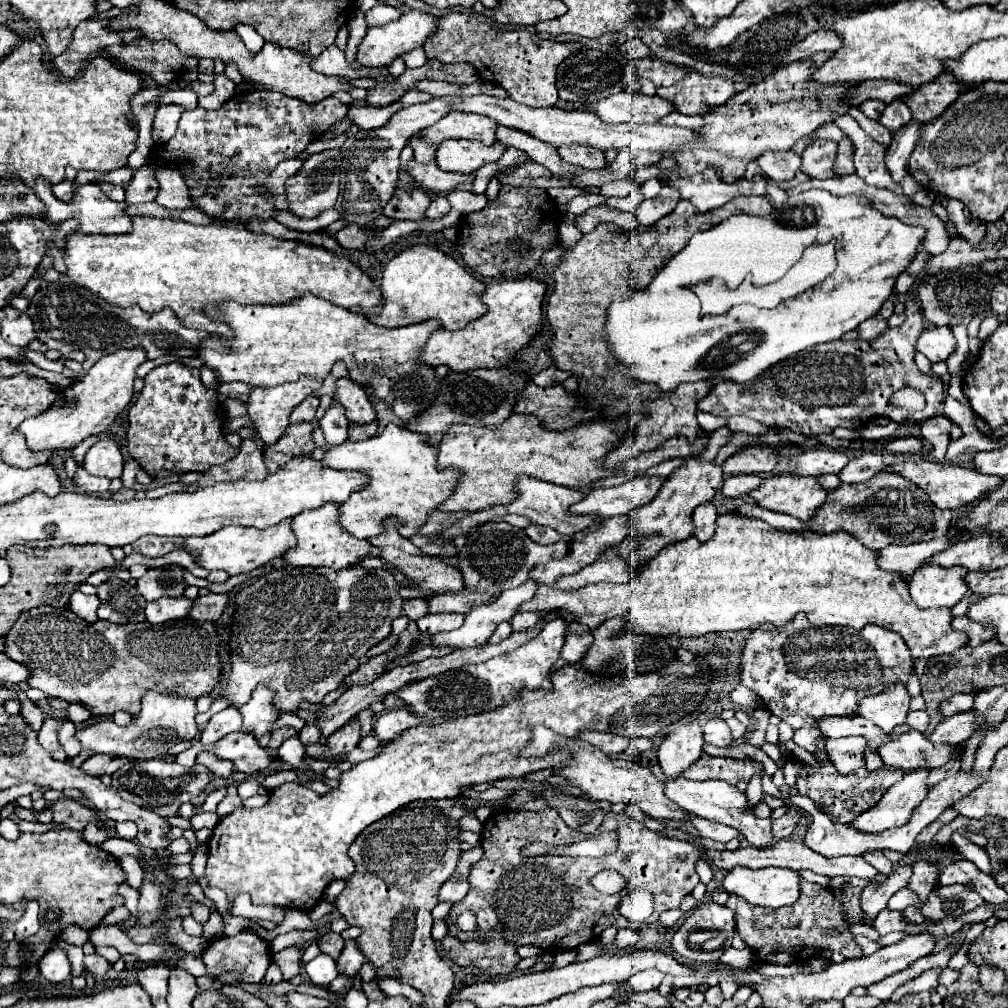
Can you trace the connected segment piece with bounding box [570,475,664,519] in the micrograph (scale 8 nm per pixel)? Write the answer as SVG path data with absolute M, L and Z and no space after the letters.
M632 477L630 481L610 487L610 489L596 489L586 495L580 503L570 507L572 515L596 515L600 519L628 515L634 509L652 501L662 487L664 477Z

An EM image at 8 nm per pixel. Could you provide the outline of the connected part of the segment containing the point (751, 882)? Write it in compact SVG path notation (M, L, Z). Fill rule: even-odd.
M738 865L730 869L722 879L722 887L726 889L726 893L740 895L748 903L772 909L796 903L800 897L798 883L798 873L782 867L750 869Z

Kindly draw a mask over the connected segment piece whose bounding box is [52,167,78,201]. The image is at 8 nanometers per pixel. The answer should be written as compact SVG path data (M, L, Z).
M68 167L68 169L66 169L66 179L54 185L54 189L52 189L52 191L56 193L56 197L58 197L58 199L62 199L62 201L70 201L70 199L72 199L72 189L74 189L76 173L78 173L76 169Z

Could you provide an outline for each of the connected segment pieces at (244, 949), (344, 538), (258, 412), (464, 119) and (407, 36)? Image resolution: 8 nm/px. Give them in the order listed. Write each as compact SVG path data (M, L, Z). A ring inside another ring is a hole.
M240 931L238 935L220 935L208 941L202 953L202 961L210 975L218 975L228 969L244 969L242 979L246 983L262 983L266 969L272 963L270 947L252 931Z
M326 503L318 509L302 511L296 517L292 517L292 531L296 535L296 545L282 555L282 559L288 565L294 565L294 567L306 567L306 565L332 567L338 571L338 569L352 567L352 565L360 563L364 557L378 557L376 547L372 547L364 539L356 539L356 537L344 533L344 529L340 529L340 525L336 525L336 509L338 509L338 505Z
M300 377L292 384L282 384L270 389L252 389L248 399L248 415L264 443L274 443L288 427L292 409L320 389L322 381L314 377Z
M450 111L438 123L424 129L422 135L434 145L440 145L444 139L476 139L476 141L482 141L484 145L494 145L496 129L498 129L498 123L492 121L490 117L478 115L478 113Z
M412 9L404 15L400 15L396 21L390 21L382 27L370 27L364 41L358 47L358 61L366 67L386 67L398 55L402 55L414 47L422 47L424 41L436 33L436 23L438 23L438 17L432 17L420 9Z

